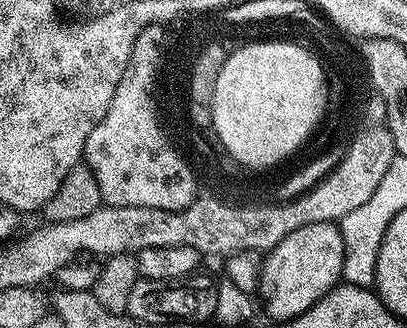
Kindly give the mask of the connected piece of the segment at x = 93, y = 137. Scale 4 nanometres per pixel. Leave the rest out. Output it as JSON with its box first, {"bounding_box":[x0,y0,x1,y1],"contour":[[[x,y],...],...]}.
{"bounding_box":[82,24,182,206],"contour":[[[149,24],[136,38],[132,46],[132,54],[128,58],[128,66],[124,70],[124,78],[116,86],[116,94],[112,94],[112,102],[108,106],[108,114],[100,118],[100,126],[88,134],[88,142],[84,146],[82,155],[84,163],[89,168],[92,178],[96,178],[96,186],[100,188],[103,205],[109,206],[112,202],[118,202],[118,192],[146,192],[148,182],[158,180],[162,186],[168,182],[168,176],[172,172],[176,174],[182,161],[175,159],[174,152],[166,148],[166,140],[158,136],[158,124],[154,124],[154,104],[150,104],[150,80],[154,80],[154,64],[158,64],[158,40],[161,32],[157,30],[157,24]]]}

